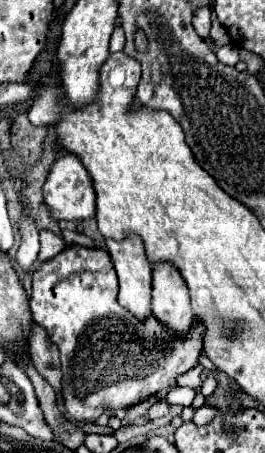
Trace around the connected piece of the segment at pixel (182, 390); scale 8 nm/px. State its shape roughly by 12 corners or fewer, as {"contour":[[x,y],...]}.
{"contour":[[173,387],[165,398],[170,405],[190,407],[196,391]]}

